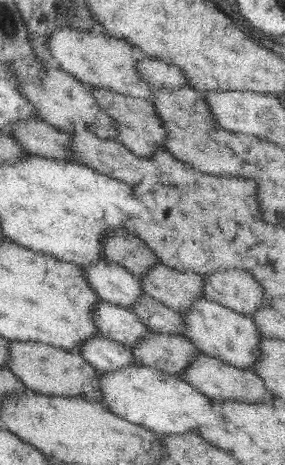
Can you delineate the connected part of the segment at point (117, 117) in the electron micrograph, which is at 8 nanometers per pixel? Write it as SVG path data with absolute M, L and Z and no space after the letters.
M89 86L91 93L94 94L94 100L99 106L108 113L114 124L118 135L114 138L122 142L126 149L138 156L152 157L155 152L159 152L161 147L164 148L165 140L167 140L168 132L162 124L162 118L155 109L154 102L151 100L139 99L138 97L130 97L123 93L118 93L106 88L98 86Z

